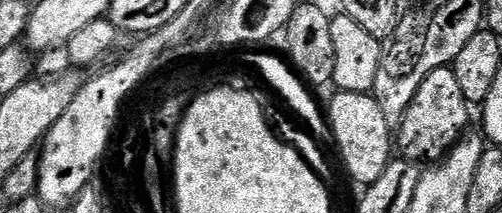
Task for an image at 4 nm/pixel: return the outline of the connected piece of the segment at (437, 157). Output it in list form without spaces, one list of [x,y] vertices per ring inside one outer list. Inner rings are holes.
[[[453,68],[432,71],[420,83],[420,91],[402,115],[402,122],[396,126],[396,149],[403,158],[415,163],[437,163],[458,144],[467,132],[471,106],[467,105],[464,95],[456,84]]]

